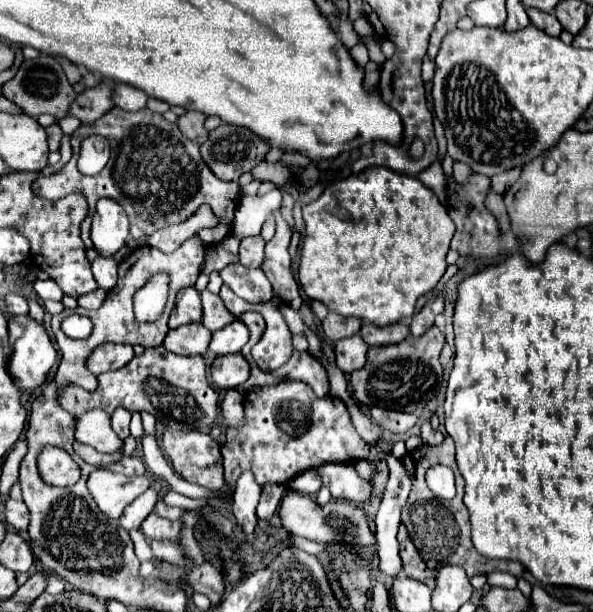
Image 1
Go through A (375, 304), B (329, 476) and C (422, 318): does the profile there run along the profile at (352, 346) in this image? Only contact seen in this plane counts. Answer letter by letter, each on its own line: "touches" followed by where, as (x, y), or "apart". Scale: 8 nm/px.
A: apart
B: apart
C: apart

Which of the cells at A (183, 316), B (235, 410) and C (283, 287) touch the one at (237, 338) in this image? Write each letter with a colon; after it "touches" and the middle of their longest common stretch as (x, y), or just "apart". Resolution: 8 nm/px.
A: apart
B: apart
C: apart

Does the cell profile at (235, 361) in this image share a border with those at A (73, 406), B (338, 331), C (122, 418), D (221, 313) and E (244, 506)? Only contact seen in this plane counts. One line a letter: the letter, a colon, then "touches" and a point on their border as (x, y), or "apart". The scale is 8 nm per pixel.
A: touches (209, 378)
B: apart
C: apart
D: apart
E: apart

